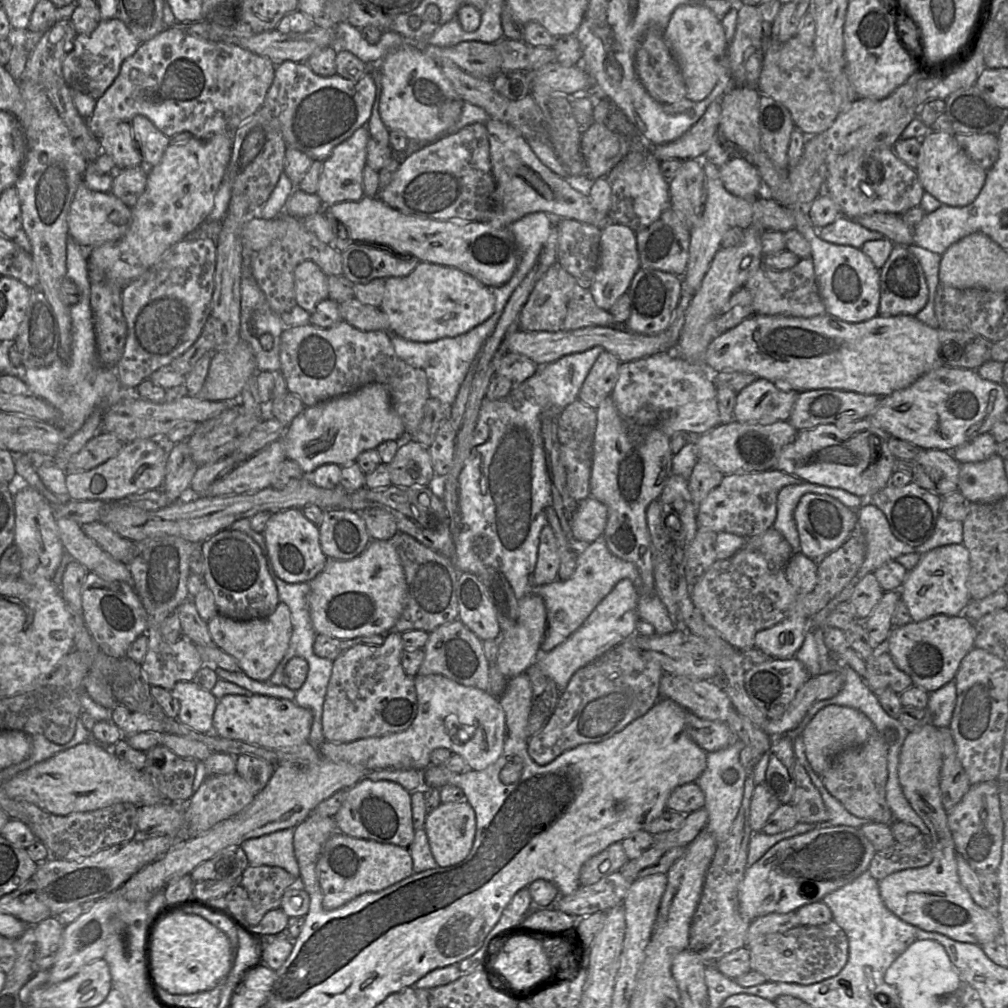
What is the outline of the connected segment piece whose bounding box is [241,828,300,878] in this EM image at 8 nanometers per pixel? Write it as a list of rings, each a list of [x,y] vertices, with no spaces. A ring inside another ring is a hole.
[[[287,828],[244,841],[241,848],[247,856],[249,866],[279,867],[299,878],[300,869],[294,853],[293,834],[294,829]]]

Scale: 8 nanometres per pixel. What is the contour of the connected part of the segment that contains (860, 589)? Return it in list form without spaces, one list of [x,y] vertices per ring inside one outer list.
[[[873,573],[867,574],[855,585],[849,602],[853,605],[859,622],[870,616],[883,594],[884,591]]]

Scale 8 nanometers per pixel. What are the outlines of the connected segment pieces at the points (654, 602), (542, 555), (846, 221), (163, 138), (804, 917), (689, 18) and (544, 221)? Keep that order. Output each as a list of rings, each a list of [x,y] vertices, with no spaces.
[[[654,592],[640,595],[637,614],[654,626],[656,634],[664,635],[676,630],[676,621]]]
[[[545,526],[539,535],[537,561],[531,575],[533,584],[542,586],[557,579],[559,555],[557,541],[550,526]]]
[[[844,215],[838,216],[833,223],[819,229],[818,234],[826,242],[858,249],[867,241],[885,238],[883,234],[867,229]]]
[[[137,115],[130,122],[133,138],[142,157],[143,165],[157,165],[170,144],[168,136],[160,132],[145,116]]]
[[[816,825],[806,833],[779,841],[746,869],[738,899],[740,912],[749,922],[770,913],[794,911],[798,926],[833,921],[833,914],[822,899],[867,871],[876,851],[859,828]]]
[[[680,6],[673,12],[665,28],[665,41],[682,72],[687,98],[692,101],[704,100],[717,83],[717,66],[727,54],[729,46],[721,20],[706,7]]]
[[[545,212],[529,213],[516,222],[509,230],[517,239],[521,257],[512,277],[504,284],[489,287],[495,297],[493,313],[504,310],[513,291],[526,277],[535,264],[551,232],[551,217]]]

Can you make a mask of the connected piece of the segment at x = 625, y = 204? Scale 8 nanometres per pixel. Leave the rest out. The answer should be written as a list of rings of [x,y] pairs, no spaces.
[[[611,105],[606,119],[607,127],[628,142],[625,156],[606,176],[611,187],[610,221],[639,232],[657,221],[663,210],[670,205],[669,182],[662,176],[660,162],[648,149],[648,143],[626,115]]]

